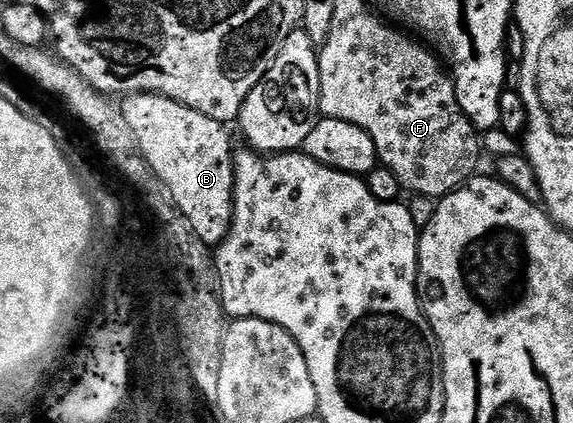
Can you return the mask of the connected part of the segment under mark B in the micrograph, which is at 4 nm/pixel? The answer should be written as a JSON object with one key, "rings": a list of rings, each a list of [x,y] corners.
{"rings":[[[135,93],[125,98],[120,108],[148,167],[161,179],[174,206],[192,223],[192,231],[208,246],[221,245],[234,214],[235,150],[230,149],[229,128],[155,93]]]}

